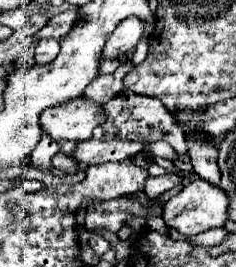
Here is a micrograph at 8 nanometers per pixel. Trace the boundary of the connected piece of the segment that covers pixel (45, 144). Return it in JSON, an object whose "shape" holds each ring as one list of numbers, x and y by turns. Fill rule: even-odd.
{"shape":[[45,134,41,136,41,142,37,144,37,148,33,150,31,154,31,164,37,168,37,170,43,170,43,172,51,172,53,164,51,164,51,158,59,152,59,146,51,140,51,138,45,138]]}

